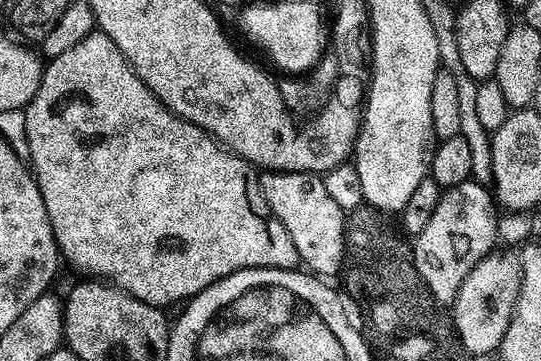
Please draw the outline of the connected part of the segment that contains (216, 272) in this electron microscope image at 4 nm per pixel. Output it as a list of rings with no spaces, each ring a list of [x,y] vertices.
[[[91,31],[87,38],[83,38],[83,42],[75,42],[71,50],[63,50],[63,54],[52,57],[44,65],[39,90],[23,111],[27,122],[27,160],[33,176],[37,179],[39,194],[43,194],[43,206],[47,206],[47,218],[51,222],[53,236],[57,239],[57,251],[63,257],[64,263],[66,260],[75,271],[85,275],[82,277],[108,282],[136,300],[166,306],[165,304],[180,305],[182,302],[188,302],[203,290],[207,290],[207,286],[244,268],[298,267],[299,257],[295,242],[291,242],[291,238],[284,234],[269,236],[270,221],[267,217],[270,211],[264,196],[261,195],[258,169],[246,162],[242,156],[237,156],[218,144],[199,126],[166,108],[161,99],[142,82],[137,71],[129,64],[129,59],[119,50],[119,46],[115,46],[115,42],[111,42],[106,32]]]

